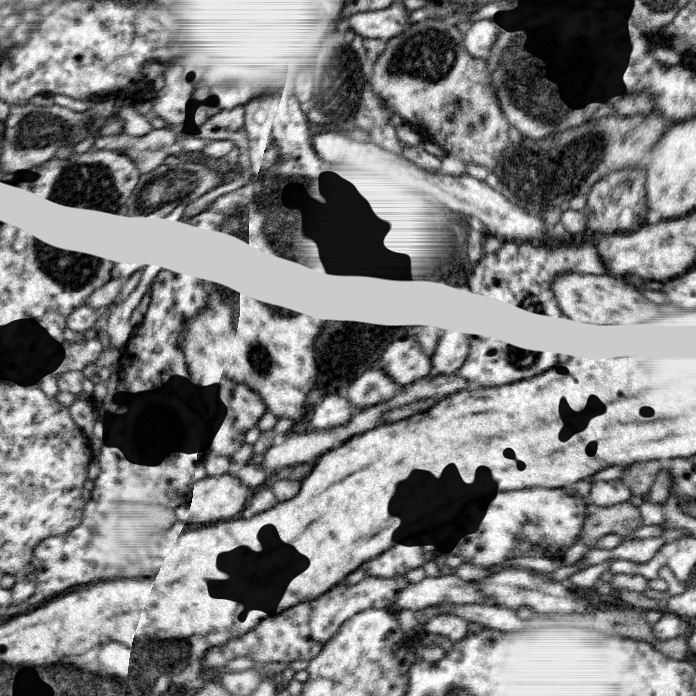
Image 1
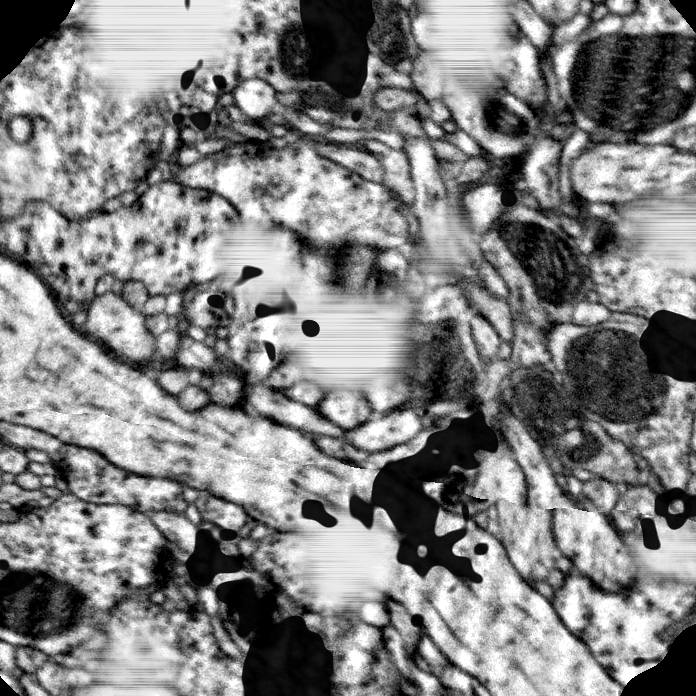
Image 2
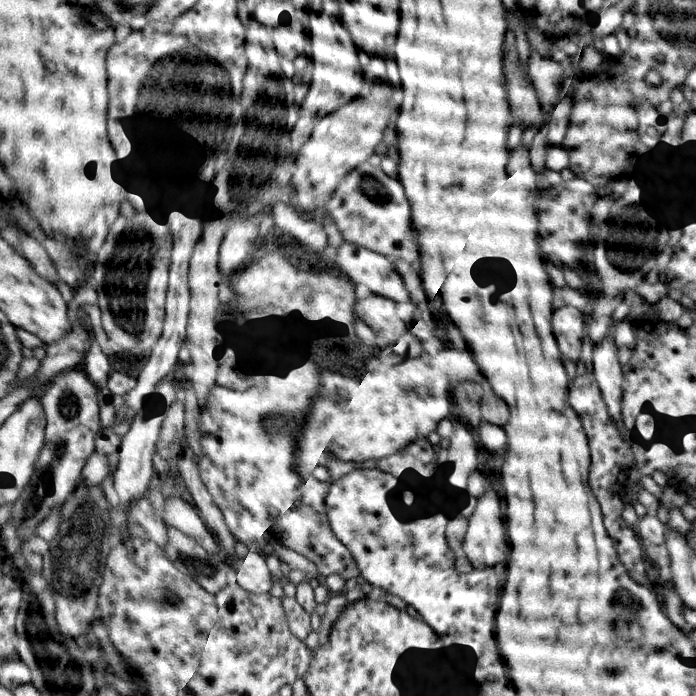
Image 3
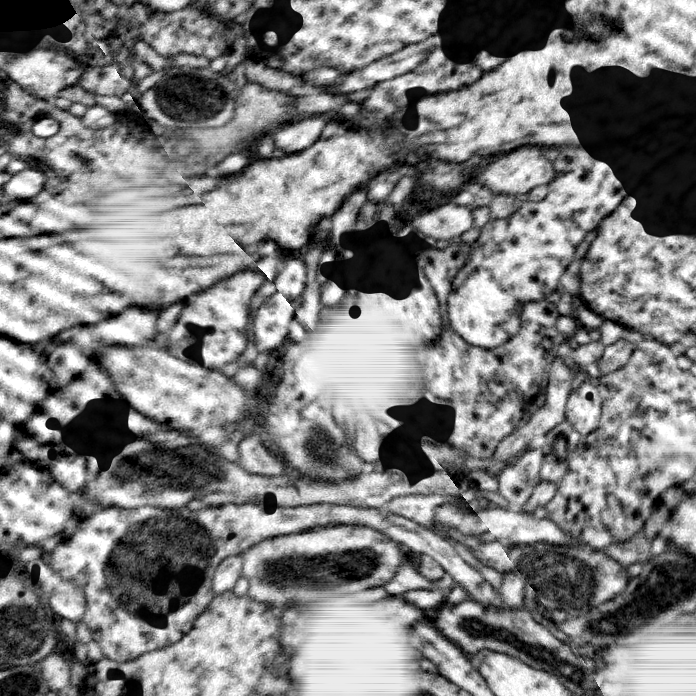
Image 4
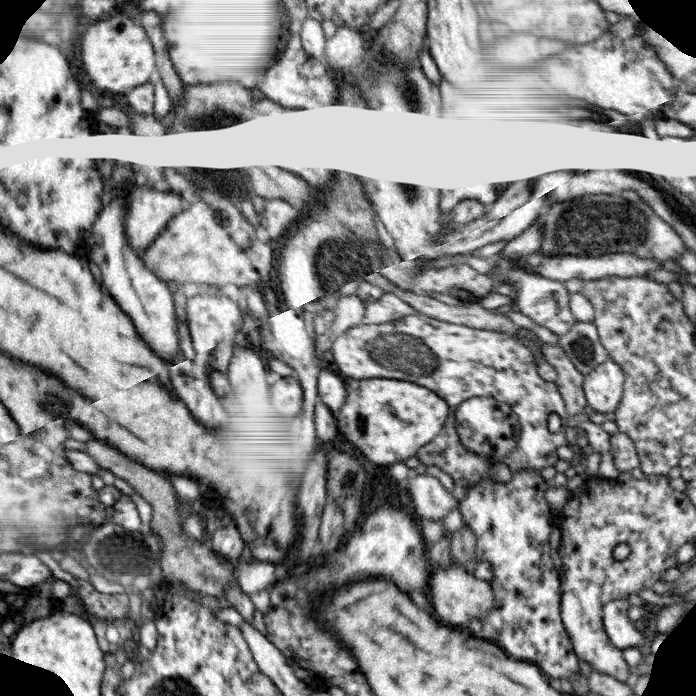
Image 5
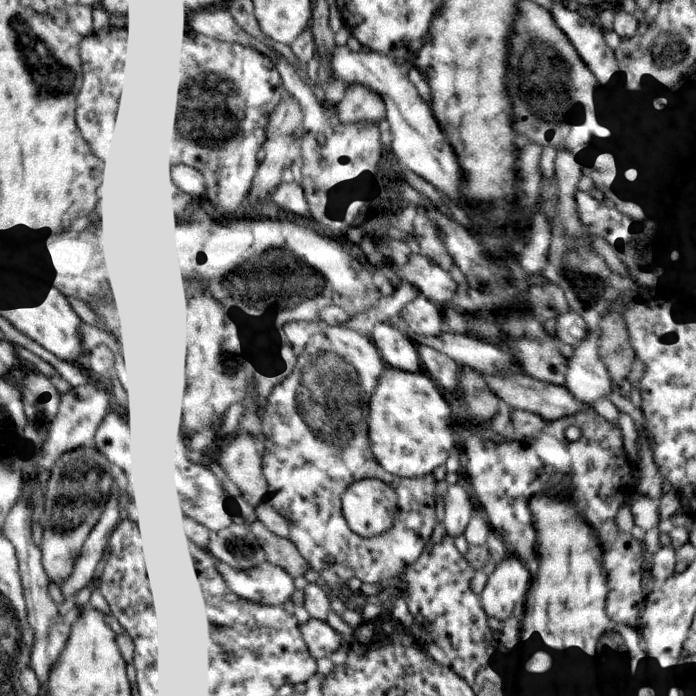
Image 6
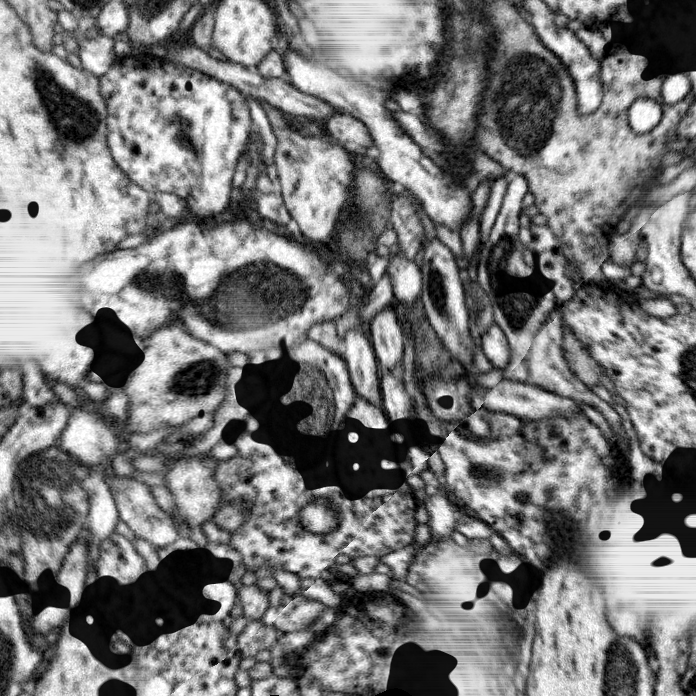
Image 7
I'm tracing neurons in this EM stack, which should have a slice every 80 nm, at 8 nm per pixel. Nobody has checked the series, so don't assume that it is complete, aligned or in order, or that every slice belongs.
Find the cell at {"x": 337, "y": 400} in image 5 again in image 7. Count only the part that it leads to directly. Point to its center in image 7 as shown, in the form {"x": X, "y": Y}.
{"x": 363, "y": 364}

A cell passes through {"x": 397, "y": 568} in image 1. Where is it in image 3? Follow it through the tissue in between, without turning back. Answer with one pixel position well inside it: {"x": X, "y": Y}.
{"x": 569, "y": 322}

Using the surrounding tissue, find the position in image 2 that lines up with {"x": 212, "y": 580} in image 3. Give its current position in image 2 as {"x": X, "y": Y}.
{"x": 284, "y": 100}

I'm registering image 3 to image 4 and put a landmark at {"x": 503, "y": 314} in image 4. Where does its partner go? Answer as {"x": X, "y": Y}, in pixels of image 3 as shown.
{"x": 353, "y": 524}

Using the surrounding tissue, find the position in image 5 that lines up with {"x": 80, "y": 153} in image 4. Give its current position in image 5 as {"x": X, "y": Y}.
{"x": 15, "y": 491}

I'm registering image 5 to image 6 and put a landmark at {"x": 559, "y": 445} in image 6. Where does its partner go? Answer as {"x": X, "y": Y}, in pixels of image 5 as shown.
{"x": 321, "y": 583}

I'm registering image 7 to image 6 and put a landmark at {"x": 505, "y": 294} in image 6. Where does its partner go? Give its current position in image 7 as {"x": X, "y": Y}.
{"x": 450, "y": 301}

